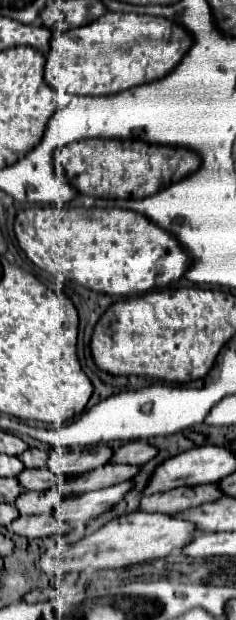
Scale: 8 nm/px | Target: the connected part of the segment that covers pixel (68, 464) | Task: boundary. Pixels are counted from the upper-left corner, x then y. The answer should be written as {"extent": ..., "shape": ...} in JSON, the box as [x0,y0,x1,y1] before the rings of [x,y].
{"extent":[47,445,111,477],"shape":[[[109,445],[71,449],[71,451],[53,449],[49,453],[47,467],[59,477],[67,477],[67,475],[81,475],[81,473],[87,473],[95,467],[101,467],[107,463],[107,459],[111,459],[111,447]]]}

